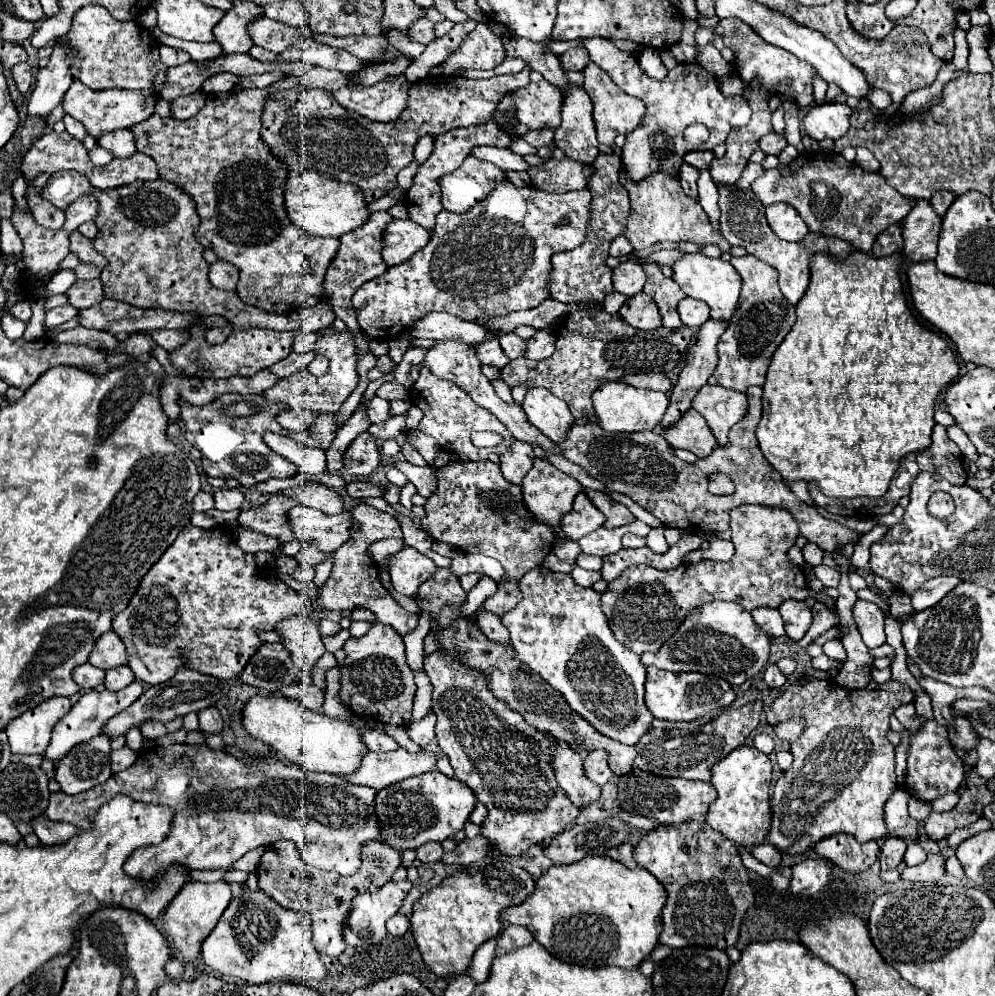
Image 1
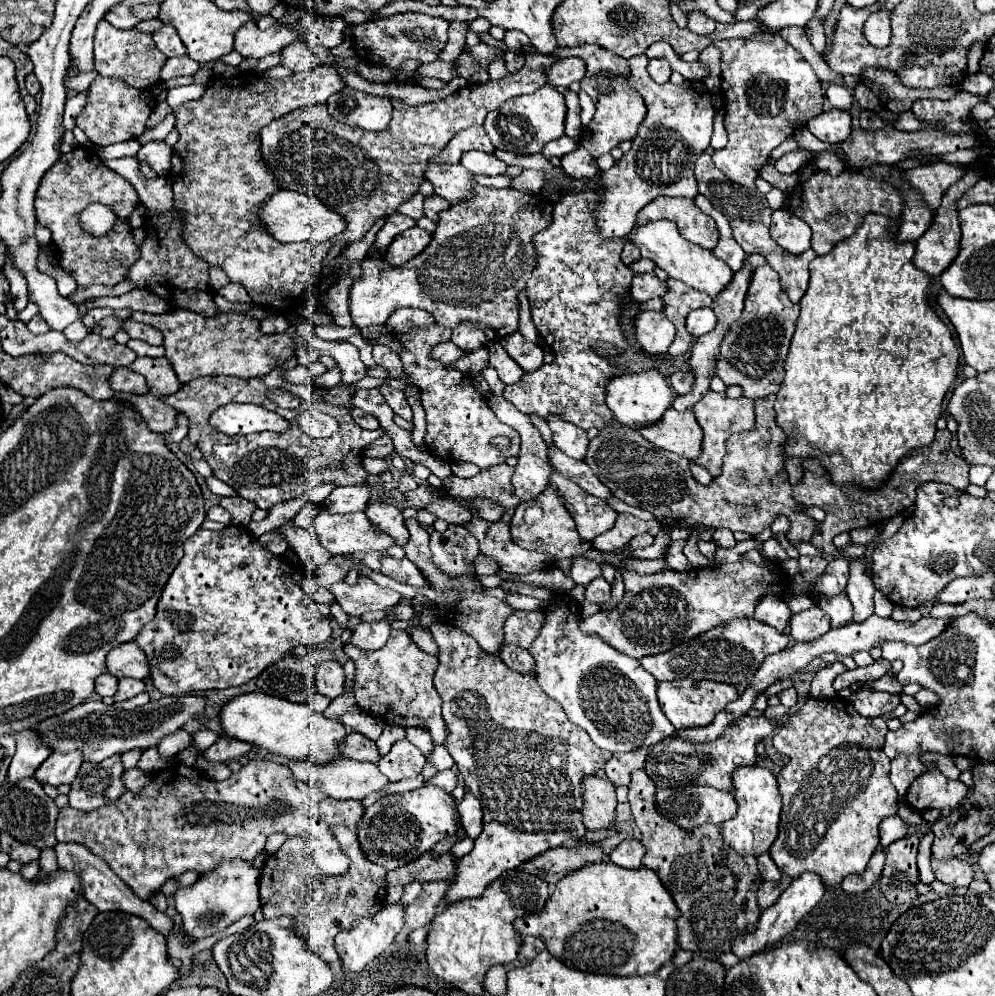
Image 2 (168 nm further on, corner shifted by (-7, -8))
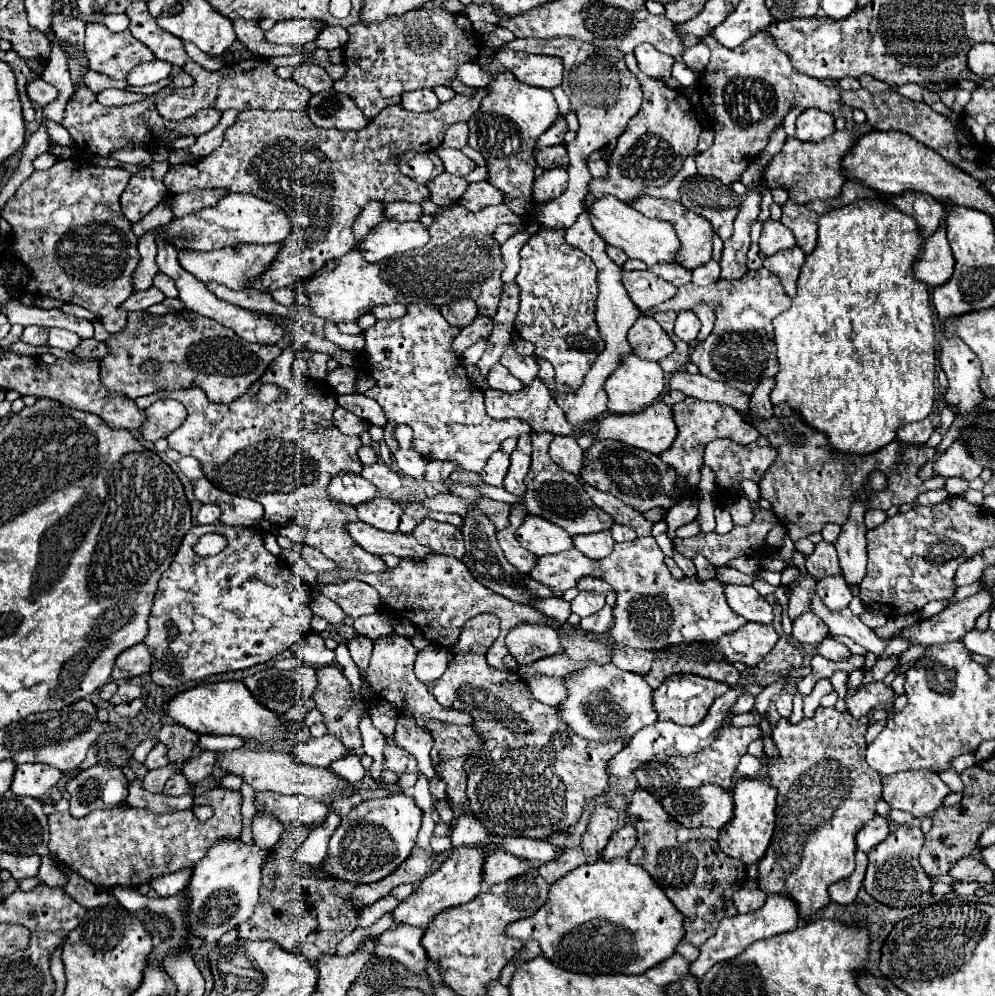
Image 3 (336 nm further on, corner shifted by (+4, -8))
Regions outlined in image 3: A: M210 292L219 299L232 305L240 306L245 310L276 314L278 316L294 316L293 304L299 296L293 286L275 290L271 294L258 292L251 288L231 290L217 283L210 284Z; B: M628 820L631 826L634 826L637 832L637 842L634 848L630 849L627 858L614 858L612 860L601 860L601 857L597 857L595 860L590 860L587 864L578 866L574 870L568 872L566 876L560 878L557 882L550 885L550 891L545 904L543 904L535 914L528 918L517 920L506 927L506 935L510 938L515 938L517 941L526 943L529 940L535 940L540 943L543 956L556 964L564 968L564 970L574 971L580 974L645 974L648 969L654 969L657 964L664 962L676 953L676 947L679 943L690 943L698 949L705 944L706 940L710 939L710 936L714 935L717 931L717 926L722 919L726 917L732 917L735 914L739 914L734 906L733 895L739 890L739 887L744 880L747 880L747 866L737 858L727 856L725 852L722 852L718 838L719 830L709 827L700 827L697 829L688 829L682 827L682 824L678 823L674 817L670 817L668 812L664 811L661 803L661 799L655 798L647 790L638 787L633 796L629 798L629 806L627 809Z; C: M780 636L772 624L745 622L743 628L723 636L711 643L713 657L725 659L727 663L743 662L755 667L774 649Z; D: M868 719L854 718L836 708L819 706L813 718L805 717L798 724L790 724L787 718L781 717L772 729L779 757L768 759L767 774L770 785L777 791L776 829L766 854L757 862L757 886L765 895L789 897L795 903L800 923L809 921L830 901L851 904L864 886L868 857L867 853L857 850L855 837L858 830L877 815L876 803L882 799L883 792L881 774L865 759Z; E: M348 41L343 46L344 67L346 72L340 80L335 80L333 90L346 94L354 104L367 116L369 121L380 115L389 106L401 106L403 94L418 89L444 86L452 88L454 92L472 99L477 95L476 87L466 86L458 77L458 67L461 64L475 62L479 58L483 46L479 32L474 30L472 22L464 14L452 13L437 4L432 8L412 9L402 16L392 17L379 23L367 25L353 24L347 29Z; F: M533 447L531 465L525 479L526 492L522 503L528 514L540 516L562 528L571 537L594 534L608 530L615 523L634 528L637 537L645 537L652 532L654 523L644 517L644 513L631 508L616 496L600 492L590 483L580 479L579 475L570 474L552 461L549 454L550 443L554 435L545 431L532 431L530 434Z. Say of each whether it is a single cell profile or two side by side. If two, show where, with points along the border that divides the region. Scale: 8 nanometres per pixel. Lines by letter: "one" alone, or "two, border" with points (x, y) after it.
A: two, border (271, 294), (271, 297), (279, 303), (292, 305)
B: two, border (627, 857), (631, 863), (638, 864), (651, 877), (682, 914), (682, 941)
C: one
D: two, border (857, 850), (854, 853), (853, 870), (847, 876), (835, 881), (828, 888), (831, 900)
E: one
F: two, border (580, 479), (580, 483), (591, 501), (605, 511), (615, 522)

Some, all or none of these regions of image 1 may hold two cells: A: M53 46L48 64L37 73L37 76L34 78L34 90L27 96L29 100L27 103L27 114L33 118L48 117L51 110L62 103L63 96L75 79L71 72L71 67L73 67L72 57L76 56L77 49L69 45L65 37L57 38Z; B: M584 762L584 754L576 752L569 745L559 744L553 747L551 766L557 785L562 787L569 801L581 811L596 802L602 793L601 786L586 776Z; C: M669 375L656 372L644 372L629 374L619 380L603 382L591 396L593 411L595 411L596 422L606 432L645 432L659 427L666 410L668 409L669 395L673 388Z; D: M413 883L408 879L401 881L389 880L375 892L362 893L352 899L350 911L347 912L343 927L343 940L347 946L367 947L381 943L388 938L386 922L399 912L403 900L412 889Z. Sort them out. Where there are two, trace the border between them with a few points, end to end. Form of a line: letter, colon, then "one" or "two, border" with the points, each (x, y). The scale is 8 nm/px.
A: one
B: one
C: two, border (620, 381), (635, 387), (664, 391), (667, 394)
D: one

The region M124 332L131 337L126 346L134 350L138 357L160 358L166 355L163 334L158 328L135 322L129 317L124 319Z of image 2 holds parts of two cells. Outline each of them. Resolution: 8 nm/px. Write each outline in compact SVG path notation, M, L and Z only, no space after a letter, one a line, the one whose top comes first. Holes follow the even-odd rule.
M133 318L124 319L124 332L131 339L139 340L151 346L163 345L163 334L158 328L152 328L143 323L135 322Z
M130 339L126 346L131 348L131 350L134 350L138 357L160 358L163 355L166 355L163 345L151 346L145 342Z

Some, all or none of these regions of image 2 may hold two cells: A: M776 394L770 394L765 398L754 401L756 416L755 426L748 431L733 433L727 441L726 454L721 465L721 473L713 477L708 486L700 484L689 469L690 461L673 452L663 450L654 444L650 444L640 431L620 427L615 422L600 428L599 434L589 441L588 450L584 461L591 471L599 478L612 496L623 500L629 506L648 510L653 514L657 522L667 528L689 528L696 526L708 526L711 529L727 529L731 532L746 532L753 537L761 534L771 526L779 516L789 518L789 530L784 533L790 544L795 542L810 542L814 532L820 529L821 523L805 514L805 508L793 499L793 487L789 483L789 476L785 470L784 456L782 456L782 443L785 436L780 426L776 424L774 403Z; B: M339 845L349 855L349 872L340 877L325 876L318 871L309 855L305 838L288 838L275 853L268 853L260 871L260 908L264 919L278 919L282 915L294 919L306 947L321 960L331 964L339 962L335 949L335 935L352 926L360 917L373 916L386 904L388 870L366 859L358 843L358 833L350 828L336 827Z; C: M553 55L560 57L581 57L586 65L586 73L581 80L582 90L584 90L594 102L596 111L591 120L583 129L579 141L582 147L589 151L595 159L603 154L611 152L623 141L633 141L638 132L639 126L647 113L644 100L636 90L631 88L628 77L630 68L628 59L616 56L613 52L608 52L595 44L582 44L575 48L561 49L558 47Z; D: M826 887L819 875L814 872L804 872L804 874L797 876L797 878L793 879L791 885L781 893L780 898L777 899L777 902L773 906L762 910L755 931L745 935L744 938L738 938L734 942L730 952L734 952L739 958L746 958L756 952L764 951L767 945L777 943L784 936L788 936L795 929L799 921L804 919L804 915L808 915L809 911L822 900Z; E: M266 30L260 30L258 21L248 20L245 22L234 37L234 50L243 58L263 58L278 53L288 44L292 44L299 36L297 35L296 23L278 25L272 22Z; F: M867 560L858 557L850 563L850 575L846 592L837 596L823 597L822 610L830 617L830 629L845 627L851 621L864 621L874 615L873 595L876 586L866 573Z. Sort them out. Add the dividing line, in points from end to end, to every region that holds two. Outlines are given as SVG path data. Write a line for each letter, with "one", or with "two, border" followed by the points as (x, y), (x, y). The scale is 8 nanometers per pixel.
A: one
B: one
C: one
D: one
E: one
F: two, border (846, 592), (847, 599), (852, 608), (852, 620)

